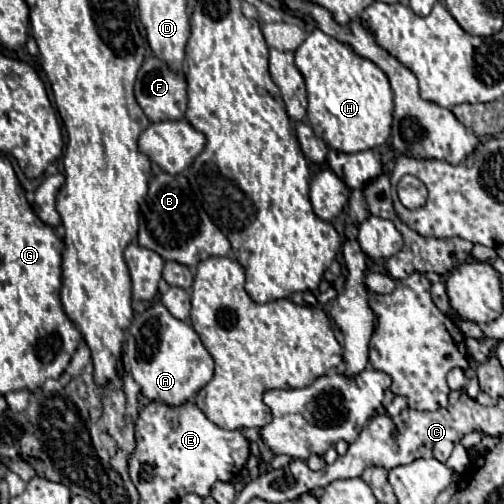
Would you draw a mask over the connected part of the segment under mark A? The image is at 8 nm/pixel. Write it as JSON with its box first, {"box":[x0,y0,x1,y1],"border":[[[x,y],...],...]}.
{"box":[123,304,213,408],"border":[[[155,304],[143,314],[135,314],[125,330],[123,352],[131,376],[141,386],[143,396],[171,408],[189,402],[213,378],[213,358],[203,348],[197,332],[187,322],[173,318],[163,304]]]}

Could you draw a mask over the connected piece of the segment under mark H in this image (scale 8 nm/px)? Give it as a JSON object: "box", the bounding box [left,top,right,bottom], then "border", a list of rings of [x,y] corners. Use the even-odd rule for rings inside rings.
{"box":[295,28,393,152],"border":[[[315,28],[307,40],[295,50],[295,64],[305,78],[307,86],[307,122],[313,126],[317,138],[321,138],[329,148],[339,152],[363,152],[377,146],[383,146],[391,132],[393,120],[393,92],[387,76],[381,68],[377,68],[371,60],[353,54],[353,50],[327,36],[319,28]]]}

